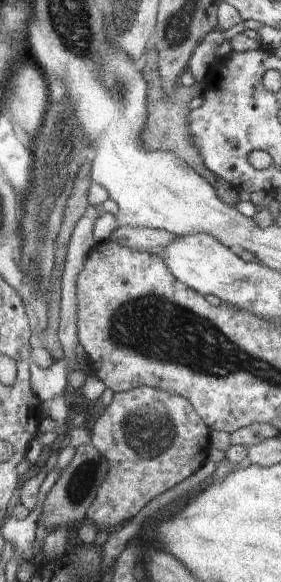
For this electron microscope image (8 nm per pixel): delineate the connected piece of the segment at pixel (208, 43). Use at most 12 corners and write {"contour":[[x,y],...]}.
{"contour":[[216,26],[194,49],[186,70],[196,83],[214,62],[214,50],[226,40]]}

